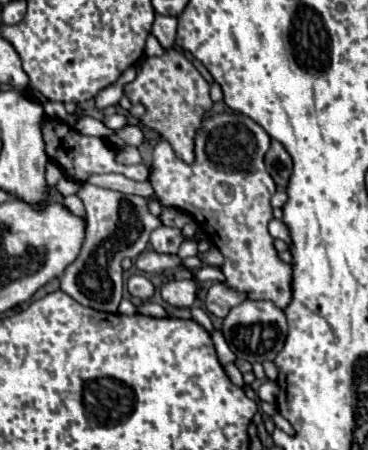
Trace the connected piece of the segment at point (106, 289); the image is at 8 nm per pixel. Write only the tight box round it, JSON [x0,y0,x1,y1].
[61,184,161,312]

